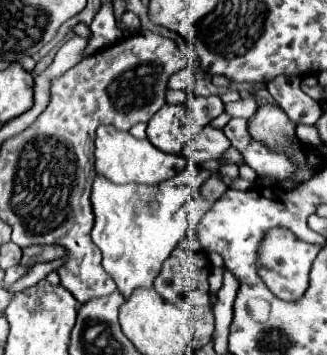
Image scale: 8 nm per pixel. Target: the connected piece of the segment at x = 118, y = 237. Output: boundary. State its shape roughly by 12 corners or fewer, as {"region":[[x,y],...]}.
{"region":[[217,170],[93,182],[93,242],[123,298],[153,288]]}

